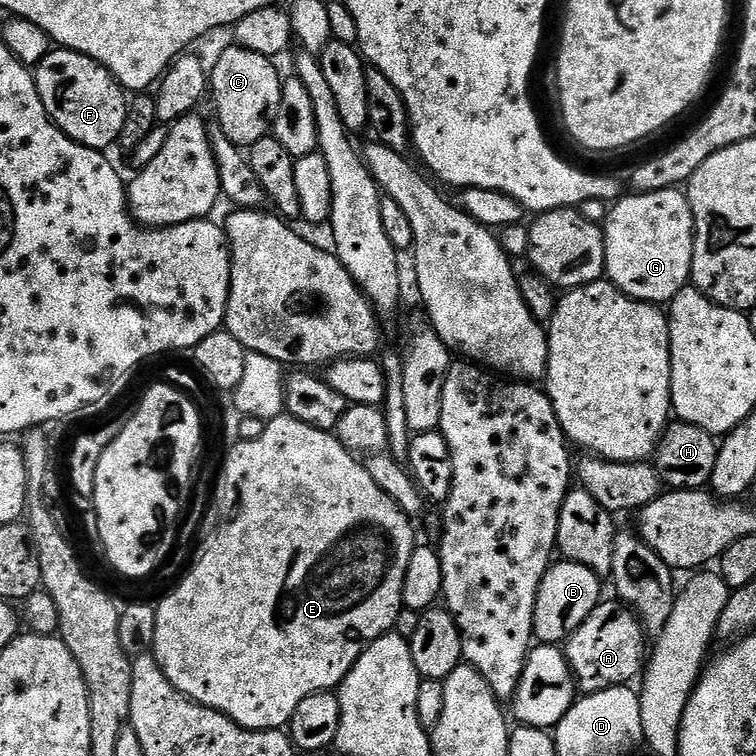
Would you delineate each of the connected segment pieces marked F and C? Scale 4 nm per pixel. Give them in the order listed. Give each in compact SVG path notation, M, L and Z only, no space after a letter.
M57 47L49 52L46 58L42 58L40 64L35 65L34 75L36 89L42 98L42 106L46 106L46 114L70 139L77 140L82 146L97 150L108 150L112 143L115 145L119 141L122 126L128 121L129 97L115 76L110 75L100 63L80 52Z
M233 46L226 50L222 58L218 61L218 66L214 67L210 75L210 100L216 103L216 116L226 138L233 144L239 146L251 146L258 142L263 136L269 135L273 131L274 121L278 114L280 105L280 85L282 76L276 73L276 68L269 57L262 54L254 54L254 50L246 50L239 46Z

